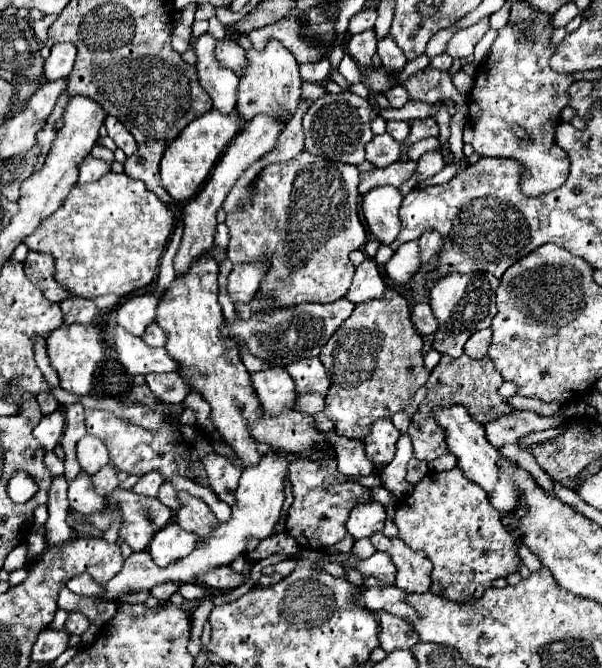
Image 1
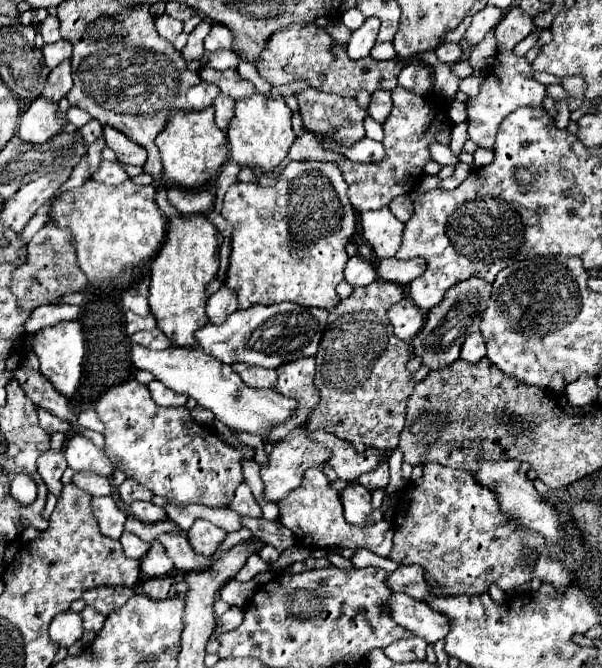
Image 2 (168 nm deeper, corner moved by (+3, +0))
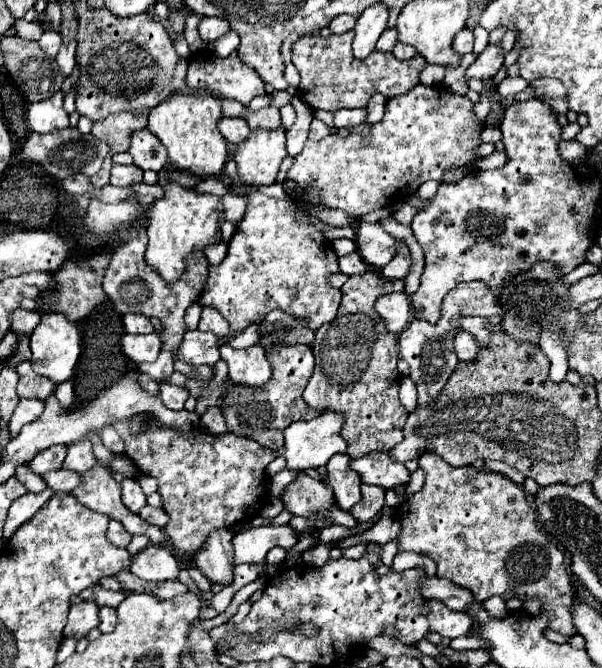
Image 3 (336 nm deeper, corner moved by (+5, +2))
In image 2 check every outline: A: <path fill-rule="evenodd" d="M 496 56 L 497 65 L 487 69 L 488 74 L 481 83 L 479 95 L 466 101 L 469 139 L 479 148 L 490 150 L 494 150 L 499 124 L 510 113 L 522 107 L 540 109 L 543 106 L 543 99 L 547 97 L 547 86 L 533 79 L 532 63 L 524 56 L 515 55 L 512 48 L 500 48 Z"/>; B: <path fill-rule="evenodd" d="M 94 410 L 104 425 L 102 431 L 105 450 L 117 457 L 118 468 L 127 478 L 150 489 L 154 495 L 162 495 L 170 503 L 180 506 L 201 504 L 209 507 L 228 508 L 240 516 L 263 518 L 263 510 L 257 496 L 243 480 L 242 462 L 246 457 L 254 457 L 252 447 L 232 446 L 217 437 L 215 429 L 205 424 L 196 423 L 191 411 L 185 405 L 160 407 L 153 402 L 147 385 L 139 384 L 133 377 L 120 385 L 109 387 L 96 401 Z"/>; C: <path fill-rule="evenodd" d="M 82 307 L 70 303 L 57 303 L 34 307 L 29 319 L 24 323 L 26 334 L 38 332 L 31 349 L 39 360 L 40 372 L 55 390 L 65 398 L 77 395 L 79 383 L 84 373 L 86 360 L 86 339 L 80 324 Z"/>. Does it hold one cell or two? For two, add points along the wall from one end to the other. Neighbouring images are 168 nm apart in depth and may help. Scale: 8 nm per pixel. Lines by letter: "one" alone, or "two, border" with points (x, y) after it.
A: one
B: two, border (243, 481), (235, 488), (231, 500), (223, 507)
C: two, border (78, 320), (59, 321), (52, 325), (43, 326), (37, 331)

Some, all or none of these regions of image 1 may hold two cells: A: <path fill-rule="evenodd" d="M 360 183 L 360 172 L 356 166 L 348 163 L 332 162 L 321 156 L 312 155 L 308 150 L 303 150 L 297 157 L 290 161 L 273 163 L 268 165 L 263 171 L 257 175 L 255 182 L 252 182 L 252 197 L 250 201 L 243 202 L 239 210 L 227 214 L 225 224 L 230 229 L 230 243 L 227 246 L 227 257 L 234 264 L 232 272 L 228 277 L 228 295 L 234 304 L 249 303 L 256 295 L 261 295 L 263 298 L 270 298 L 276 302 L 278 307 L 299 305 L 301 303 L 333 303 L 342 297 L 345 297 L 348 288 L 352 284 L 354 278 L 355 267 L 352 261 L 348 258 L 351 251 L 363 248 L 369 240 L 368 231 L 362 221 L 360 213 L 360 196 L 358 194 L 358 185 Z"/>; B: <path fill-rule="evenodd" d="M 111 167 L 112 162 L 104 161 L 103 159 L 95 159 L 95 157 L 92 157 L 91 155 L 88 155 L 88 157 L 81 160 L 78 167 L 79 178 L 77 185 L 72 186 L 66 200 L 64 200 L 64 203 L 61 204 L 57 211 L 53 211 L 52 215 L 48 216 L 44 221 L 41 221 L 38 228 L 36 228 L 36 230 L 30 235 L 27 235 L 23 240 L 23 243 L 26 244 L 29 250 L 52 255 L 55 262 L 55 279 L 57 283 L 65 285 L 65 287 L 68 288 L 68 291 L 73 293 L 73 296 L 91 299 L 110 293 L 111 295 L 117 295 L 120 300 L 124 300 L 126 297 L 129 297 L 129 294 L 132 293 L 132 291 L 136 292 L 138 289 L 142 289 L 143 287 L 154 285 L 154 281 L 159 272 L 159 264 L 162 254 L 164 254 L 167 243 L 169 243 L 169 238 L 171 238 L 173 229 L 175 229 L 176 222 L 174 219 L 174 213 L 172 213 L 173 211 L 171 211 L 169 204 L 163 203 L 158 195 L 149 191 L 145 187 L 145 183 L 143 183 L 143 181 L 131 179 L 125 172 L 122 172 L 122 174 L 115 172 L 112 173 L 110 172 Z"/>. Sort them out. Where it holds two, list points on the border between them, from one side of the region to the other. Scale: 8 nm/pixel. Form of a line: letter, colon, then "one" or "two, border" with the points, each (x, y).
A: two, border (234, 264), (255, 263), (257, 261), (263, 263), (266, 270), (259, 282), (257, 294)
B: two, border (109, 172), (106, 172), (92, 182), (77, 184)

